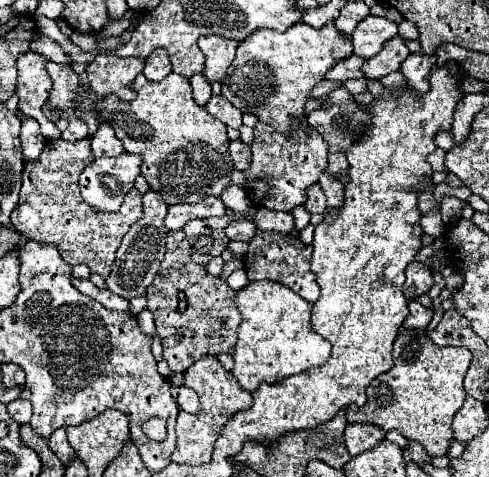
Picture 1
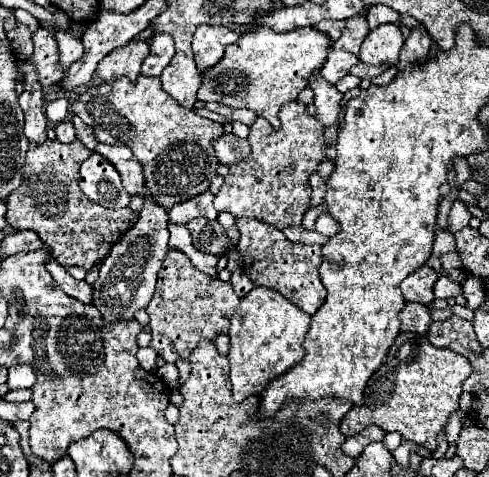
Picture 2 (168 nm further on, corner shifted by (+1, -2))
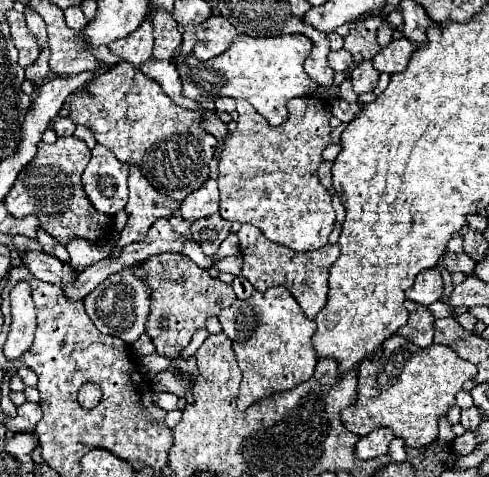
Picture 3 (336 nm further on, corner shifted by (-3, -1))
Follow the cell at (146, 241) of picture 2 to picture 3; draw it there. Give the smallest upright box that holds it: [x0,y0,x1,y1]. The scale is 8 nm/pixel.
[84,264,152,344]

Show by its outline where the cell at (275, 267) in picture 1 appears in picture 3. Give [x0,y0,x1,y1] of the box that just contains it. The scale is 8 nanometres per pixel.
[238,224,340,318]

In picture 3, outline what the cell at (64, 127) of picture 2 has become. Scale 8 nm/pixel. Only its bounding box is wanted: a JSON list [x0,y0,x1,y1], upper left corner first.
[52,118,76,136]

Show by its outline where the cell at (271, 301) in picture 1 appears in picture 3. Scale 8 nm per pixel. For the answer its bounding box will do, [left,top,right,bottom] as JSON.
[218,288,316,410]

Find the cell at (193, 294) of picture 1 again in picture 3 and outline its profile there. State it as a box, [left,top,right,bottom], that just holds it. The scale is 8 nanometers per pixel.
[142,254,236,358]

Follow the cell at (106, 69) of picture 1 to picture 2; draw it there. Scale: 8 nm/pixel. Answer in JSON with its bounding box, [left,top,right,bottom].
[96,41,150,81]

